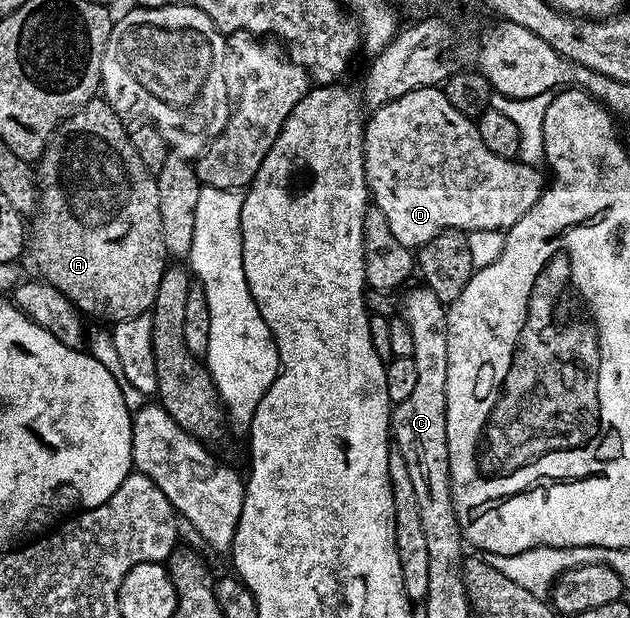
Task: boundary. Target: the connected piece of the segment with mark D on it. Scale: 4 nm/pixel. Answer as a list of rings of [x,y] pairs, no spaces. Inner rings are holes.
[[[439,86],[418,88],[401,98],[397,98],[393,102],[382,104],[379,108],[374,109],[370,113],[363,129],[363,153],[365,154],[367,187],[374,207],[379,208],[385,218],[388,219],[389,227],[393,230],[393,235],[398,242],[412,250],[418,250],[421,245],[433,238],[437,238],[437,234],[441,234],[447,228],[457,228],[460,232],[466,233],[476,232],[477,230],[497,230],[498,232],[503,232],[508,228],[512,228],[518,220],[525,218],[525,214],[529,214],[529,210],[533,210],[537,198],[545,187],[545,179],[543,180],[542,174],[537,169],[530,168],[527,164],[519,164],[520,161],[518,159],[506,160],[497,154],[493,154],[493,150],[489,150],[489,146],[485,146],[485,142],[481,142],[481,134],[476,121],[457,110],[449,102],[449,99],[446,98],[444,89]]]

